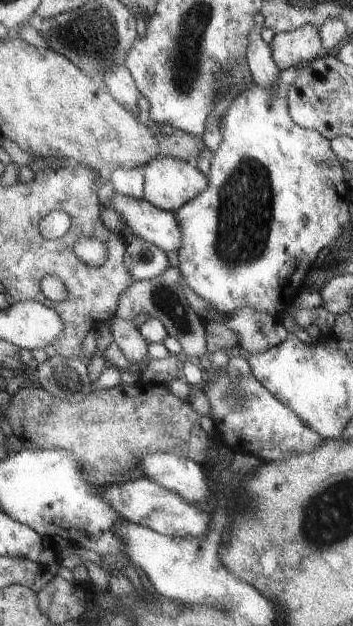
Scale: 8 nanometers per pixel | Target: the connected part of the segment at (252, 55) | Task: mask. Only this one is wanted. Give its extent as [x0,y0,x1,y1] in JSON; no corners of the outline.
[244,25,280,89]

